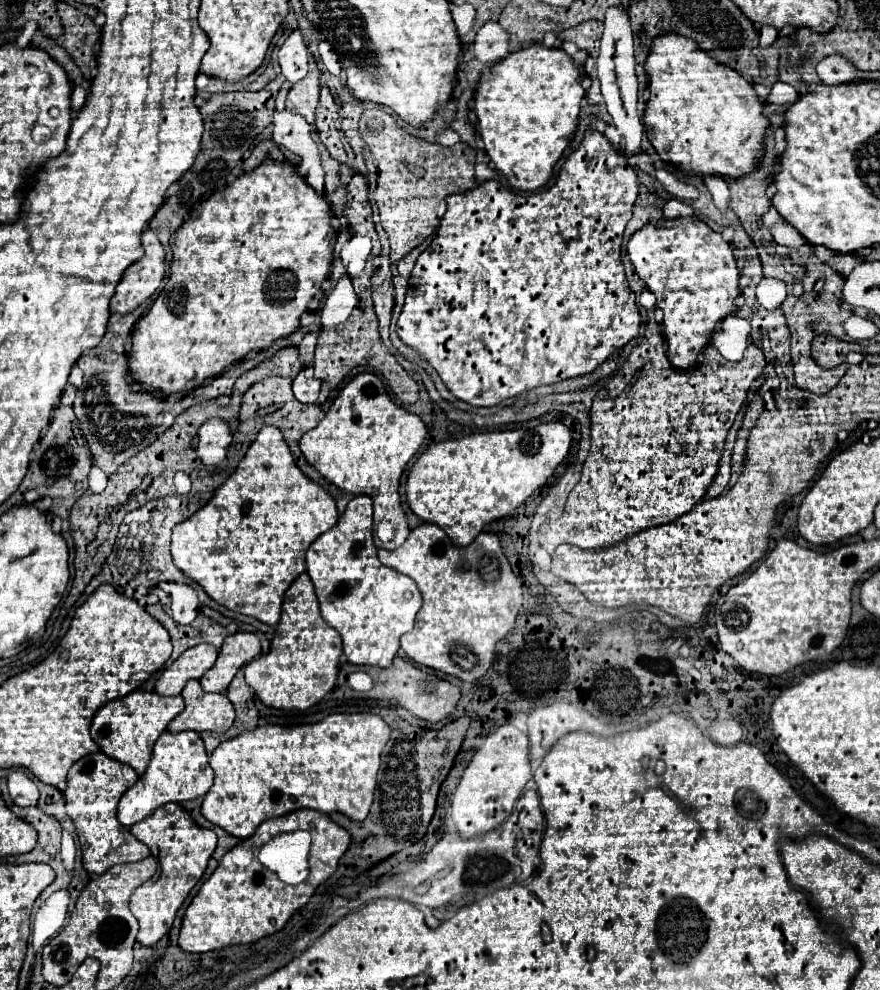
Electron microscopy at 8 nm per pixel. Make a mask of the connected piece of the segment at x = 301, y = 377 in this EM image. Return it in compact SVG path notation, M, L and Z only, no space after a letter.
M300 370L300 374L294 378L292 382L292 390L294 390L294 396L304 402L304 404L312 404L316 402L318 398L318 392L320 392L320 386L322 382L318 378L308 378L304 370Z

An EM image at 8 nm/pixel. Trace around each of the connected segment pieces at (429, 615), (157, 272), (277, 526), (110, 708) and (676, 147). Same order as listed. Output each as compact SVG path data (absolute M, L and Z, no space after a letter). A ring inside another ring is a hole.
M424 522L410 532L400 548L380 548L378 558L384 566L416 580L418 590L424 596L414 628L400 638L400 648L406 656L416 664L436 668L466 682L484 676L494 660L496 642L514 628L514 620L522 606L522 586L500 548L498 536L482 532L470 546L458 548L440 526ZM456 644L462 644L476 654L478 664L472 670L462 670L452 662L450 652Z
M154 232L142 234L144 256L134 262L122 276L110 300L112 314L128 314L150 298L164 278L164 250Z
M262 426L234 474L196 514L174 526L172 558L218 604L264 624L276 624L284 592L306 570L306 548L336 520L334 500L300 474L282 432L276 426Z
M134 690L126 698L112 700L104 704L92 720L92 738L98 742L100 750L110 756L112 760L118 760L122 764L132 766L140 776L146 772L152 756L154 742L158 736L166 730L166 726L184 710L182 696L160 696L156 692L146 690Z
M666 32L652 40L644 70L648 74L650 88L650 98L644 110L644 128L650 144L664 162L674 164L684 172L692 170L702 176L716 174L738 178L754 170L754 164L760 162L764 152L762 140L768 120L762 116L762 102L750 82L746 82L730 66L716 62L710 54L700 50L692 38L676 32Z

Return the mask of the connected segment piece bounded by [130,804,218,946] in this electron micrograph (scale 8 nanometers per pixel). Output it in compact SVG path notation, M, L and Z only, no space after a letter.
M180 804L160 806L152 816L134 824L130 828L130 832L150 848L152 856L160 864L158 880L154 882L154 878L152 878L152 880L144 882L130 898L130 910L140 924L138 942L142 946L154 946L162 936L166 936L170 932L176 910L184 904L188 892L202 878L202 874L208 866L208 860L216 848L218 836L214 830L196 826L194 820L190 818L190 814Z

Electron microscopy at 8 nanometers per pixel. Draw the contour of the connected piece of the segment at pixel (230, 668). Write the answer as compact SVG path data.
M236 632L228 636L220 648L214 668L210 668L200 678L202 688L206 692L224 692L230 686L232 678L236 676L238 668L250 664L258 656L260 656L260 640L256 634Z

